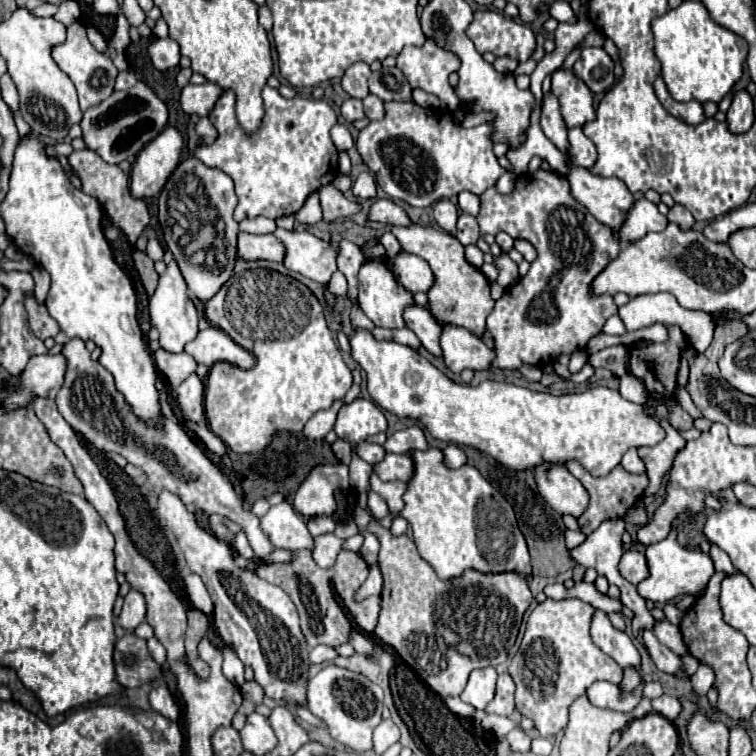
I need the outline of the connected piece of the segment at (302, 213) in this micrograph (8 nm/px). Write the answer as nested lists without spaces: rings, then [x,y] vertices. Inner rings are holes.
[[[311,193],[311,197],[307,197],[305,205],[295,213],[299,223],[319,223],[321,221],[321,205],[319,205],[319,193]]]

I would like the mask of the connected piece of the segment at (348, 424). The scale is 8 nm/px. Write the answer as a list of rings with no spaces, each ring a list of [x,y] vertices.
[[[355,399],[351,405],[339,409],[335,423],[335,433],[339,435],[339,439],[361,443],[369,435],[383,431],[387,431],[387,419],[373,401]]]

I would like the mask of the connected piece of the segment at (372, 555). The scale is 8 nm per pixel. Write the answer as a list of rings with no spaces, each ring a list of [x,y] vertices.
[[[363,531],[365,535],[365,543],[361,547],[361,557],[367,561],[367,565],[375,565],[377,563],[377,553],[379,553],[379,539],[373,533]]]

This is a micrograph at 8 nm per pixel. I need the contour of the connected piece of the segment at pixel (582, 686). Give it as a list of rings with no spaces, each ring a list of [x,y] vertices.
[[[547,599],[529,615],[521,647],[509,665],[509,675],[517,685],[517,711],[533,721],[541,737],[553,737],[567,727],[567,709],[571,701],[583,695],[591,683],[599,679],[621,683],[623,679],[623,669],[591,641],[589,627],[593,613],[595,607],[579,599]]]

